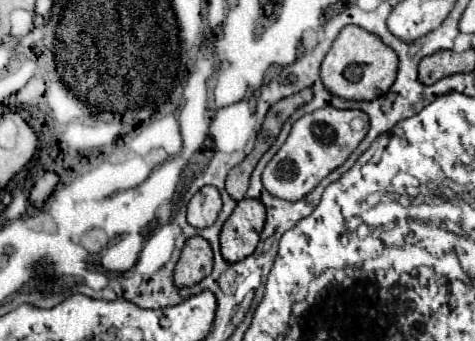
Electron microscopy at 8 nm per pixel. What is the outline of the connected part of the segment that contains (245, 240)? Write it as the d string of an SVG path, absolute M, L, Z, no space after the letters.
M241 199L221 229L221 253L229 263L249 257L259 243L267 209L259 199Z

